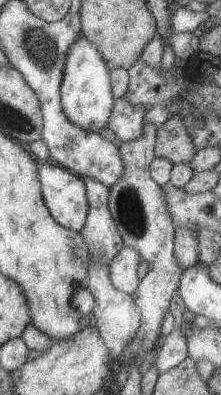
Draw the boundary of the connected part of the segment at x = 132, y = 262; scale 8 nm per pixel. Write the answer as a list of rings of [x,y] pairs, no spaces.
[[[123,246],[108,263],[108,272],[113,287],[124,294],[131,295],[138,286],[137,263],[140,255],[129,246]]]

